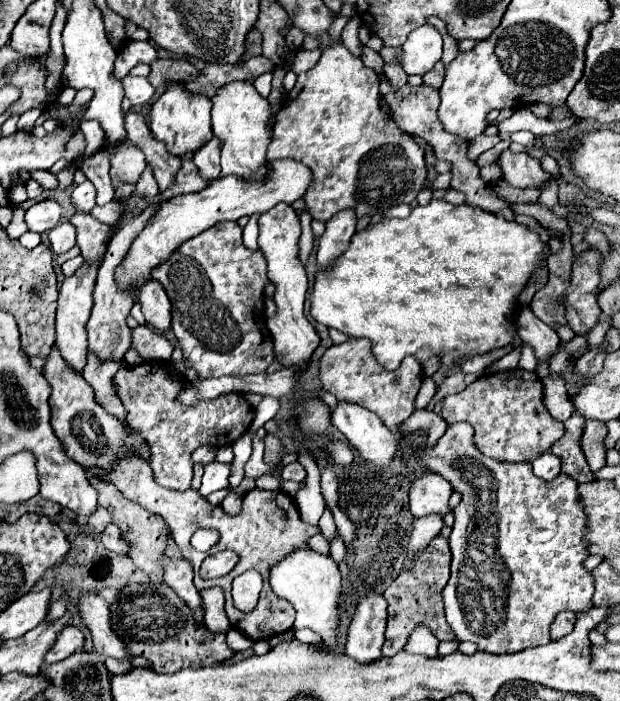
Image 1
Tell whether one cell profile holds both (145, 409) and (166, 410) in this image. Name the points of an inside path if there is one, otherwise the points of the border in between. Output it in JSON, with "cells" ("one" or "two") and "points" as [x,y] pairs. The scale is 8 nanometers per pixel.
{"cells":"one","points":[[155,408]]}

